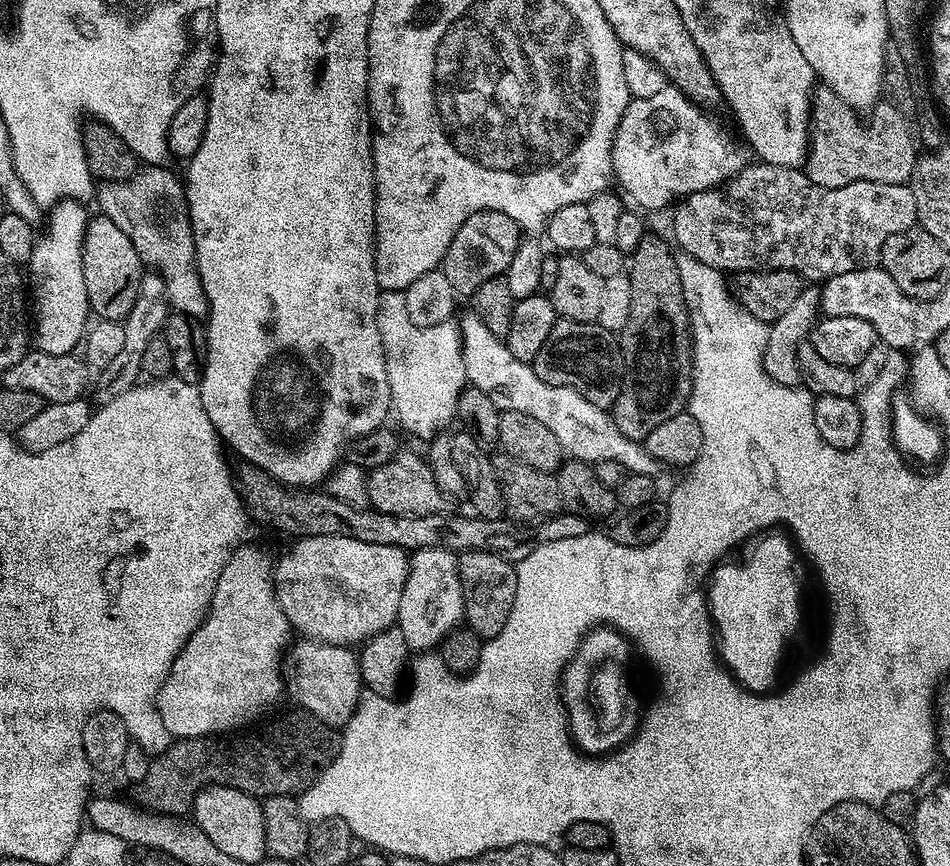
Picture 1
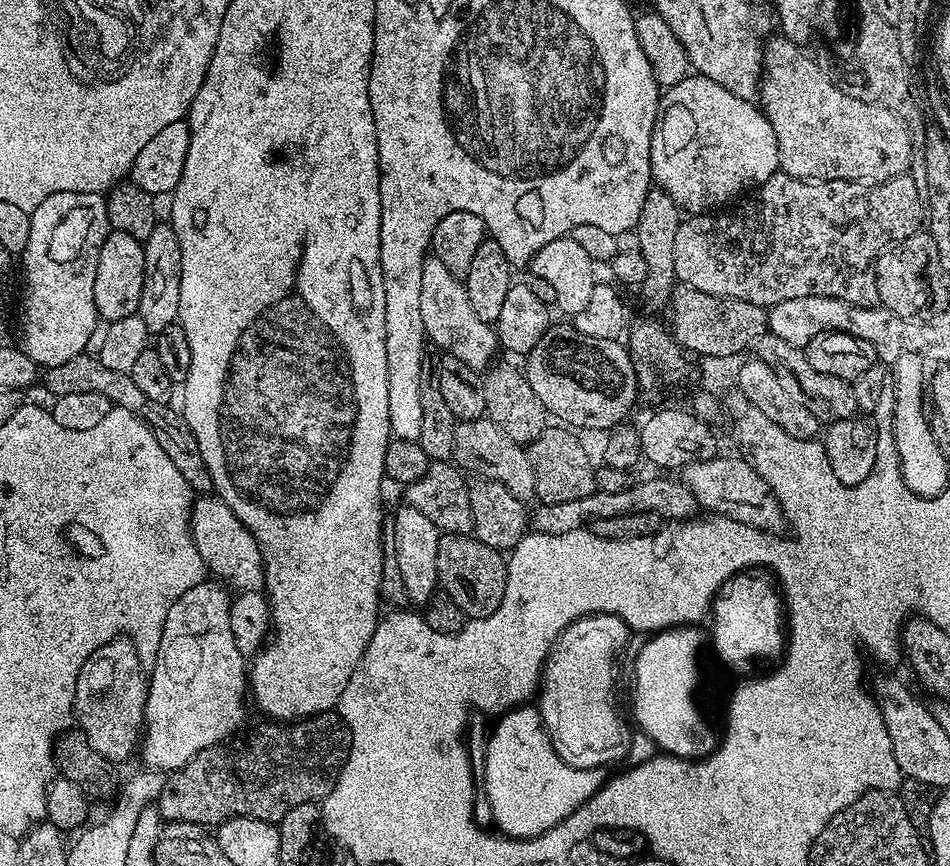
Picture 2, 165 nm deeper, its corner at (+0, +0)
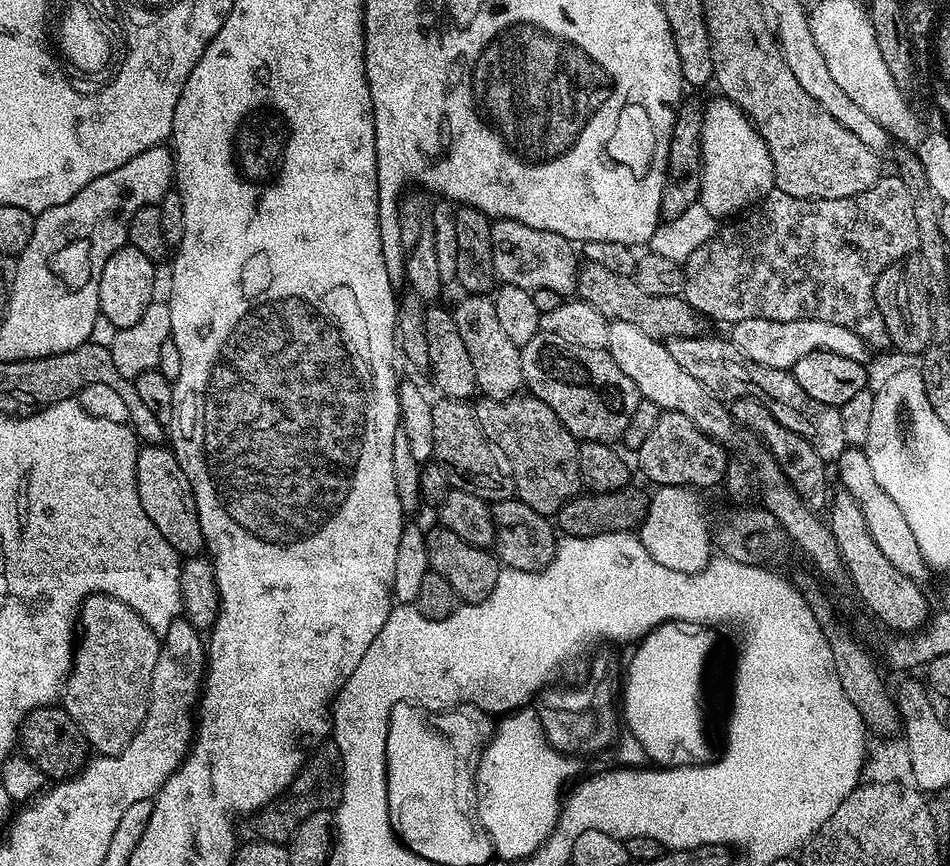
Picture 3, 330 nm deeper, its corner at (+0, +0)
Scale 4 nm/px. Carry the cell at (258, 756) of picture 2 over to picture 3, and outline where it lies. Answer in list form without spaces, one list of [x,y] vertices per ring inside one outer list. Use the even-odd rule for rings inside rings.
[[[325,742],[308,757],[300,773],[294,777],[292,784],[271,804],[261,808],[251,817],[252,836],[271,844],[287,845],[291,841],[299,824],[318,811],[332,812],[339,805],[344,793],[344,763],[342,754],[334,742]]]

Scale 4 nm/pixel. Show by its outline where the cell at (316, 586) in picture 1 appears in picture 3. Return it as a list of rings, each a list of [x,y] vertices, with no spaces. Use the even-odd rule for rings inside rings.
[[[143,445],[135,462],[135,480],[139,501],[147,517],[158,527],[159,533],[182,556],[197,555],[204,547],[204,535],[197,518],[197,506],[193,498],[190,480],[179,466],[171,449],[165,445]]]

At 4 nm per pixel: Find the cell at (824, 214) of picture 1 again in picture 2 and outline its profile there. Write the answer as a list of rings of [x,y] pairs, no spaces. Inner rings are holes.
[[[778,170],[767,182],[759,185],[751,193],[753,196],[745,204],[737,203],[732,206],[737,206],[737,208],[729,207],[727,210],[720,210],[715,214],[692,214],[681,219],[678,234],[674,234],[674,270],[677,281],[694,290],[702,290],[711,296],[728,296],[731,300],[757,304],[759,308],[765,310],[778,302],[786,302],[790,298],[806,298],[807,296],[833,296],[863,308],[877,307],[880,304],[880,295],[876,289],[876,260],[889,245],[921,231],[926,220],[926,204],[922,199],[922,188],[918,180],[917,184],[912,174],[895,176],[894,179],[883,182],[861,182],[859,180],[817,180],[813,182],[799,180]]]

